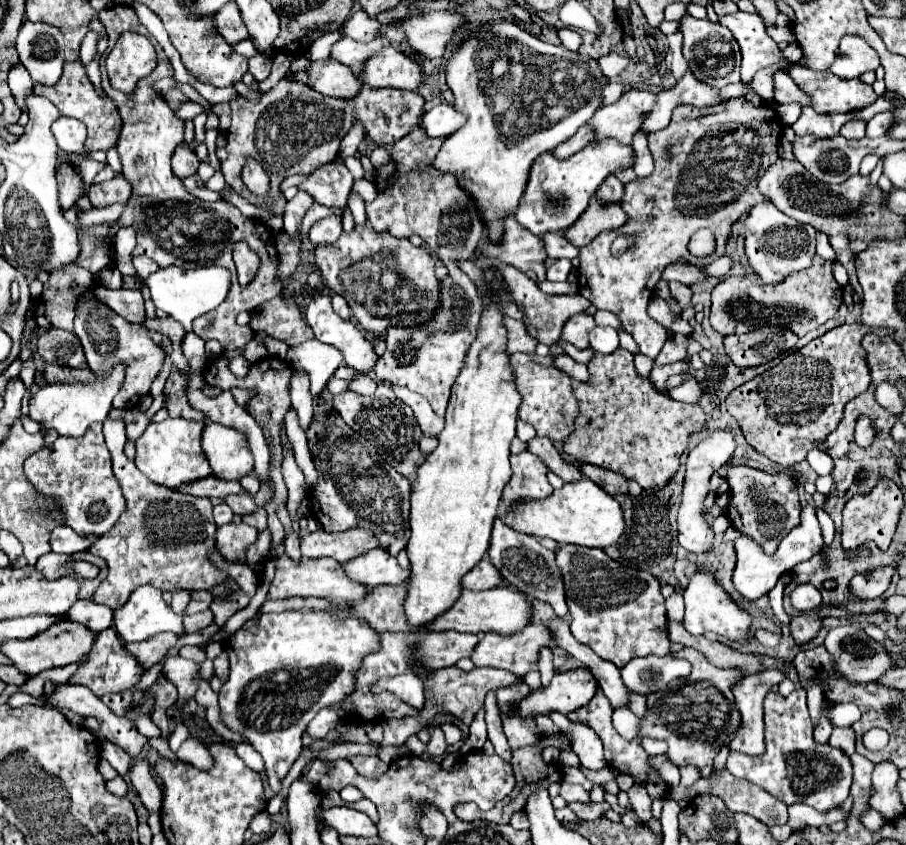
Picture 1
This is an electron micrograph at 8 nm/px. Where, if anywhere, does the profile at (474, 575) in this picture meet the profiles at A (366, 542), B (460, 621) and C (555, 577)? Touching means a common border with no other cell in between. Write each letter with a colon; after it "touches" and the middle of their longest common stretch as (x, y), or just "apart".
A: apart
B: touches (484, 589)
C: touches (496, 569)

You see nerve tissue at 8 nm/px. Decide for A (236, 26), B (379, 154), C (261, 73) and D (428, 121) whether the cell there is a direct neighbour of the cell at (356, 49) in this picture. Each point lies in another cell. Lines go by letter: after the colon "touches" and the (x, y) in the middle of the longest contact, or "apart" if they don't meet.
A: apart
B: apart
C: apart
D: apart

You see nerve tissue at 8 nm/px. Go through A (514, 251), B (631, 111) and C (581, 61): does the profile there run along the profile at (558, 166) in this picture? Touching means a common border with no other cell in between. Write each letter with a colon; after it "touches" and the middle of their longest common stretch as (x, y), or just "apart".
A: touches (525, 227)
B: touches (612, 137)
C: touches (529, 179)

